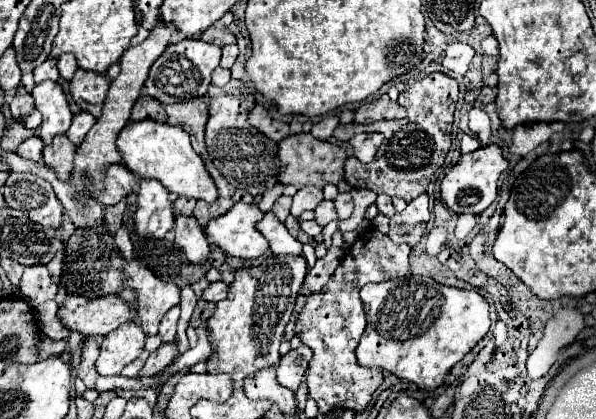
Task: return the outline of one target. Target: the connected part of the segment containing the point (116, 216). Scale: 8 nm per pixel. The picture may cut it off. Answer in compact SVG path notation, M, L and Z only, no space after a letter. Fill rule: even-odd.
M120 201L112 207L104 207L104 219L106 219L106 227L108 231L114 235L116 229L122 227L122 213L124 213L124 207L126 207L126 201Z

